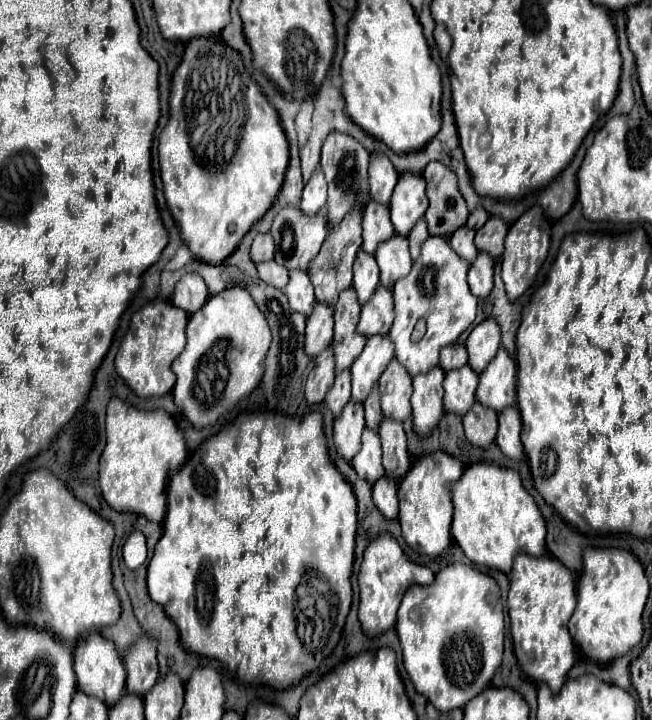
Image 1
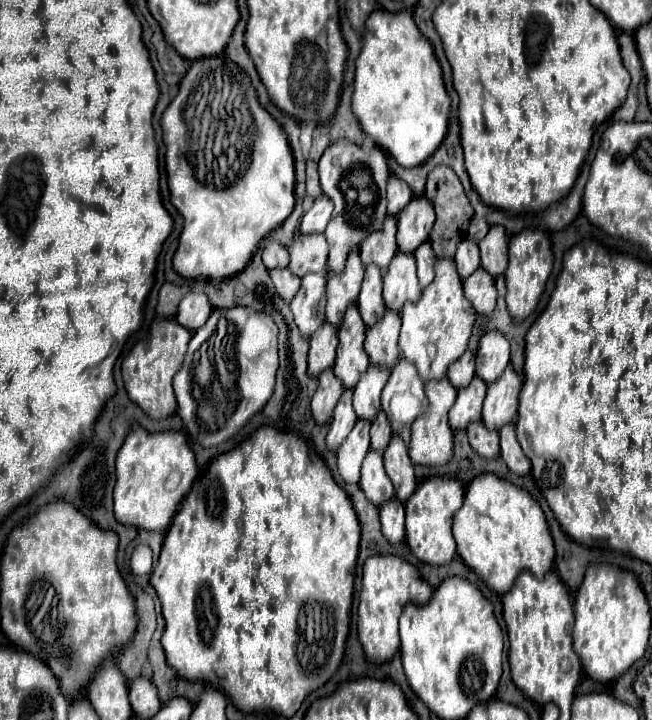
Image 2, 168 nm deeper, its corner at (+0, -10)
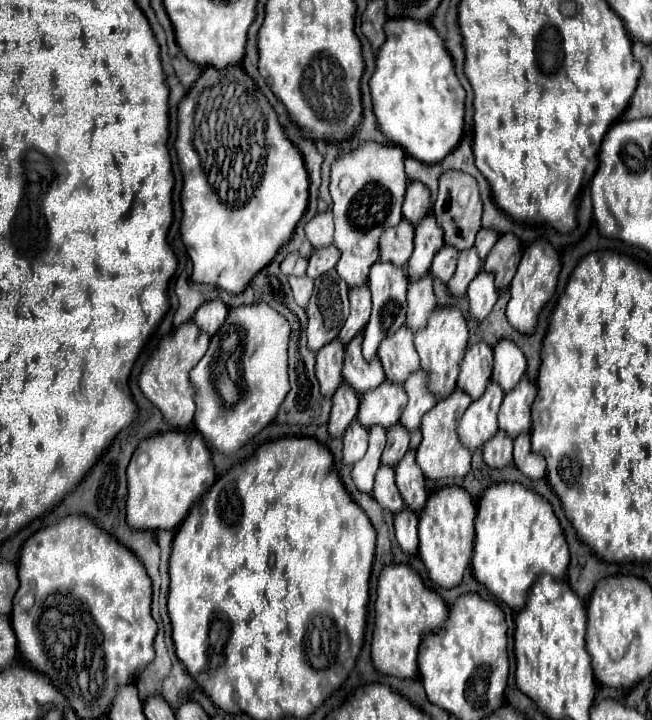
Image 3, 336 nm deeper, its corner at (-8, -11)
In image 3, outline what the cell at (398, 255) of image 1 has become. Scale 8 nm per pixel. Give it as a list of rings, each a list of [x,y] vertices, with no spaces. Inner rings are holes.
[[[424,276],[416,282],[410,282],[408,286],[408,316],[406,326],[412,332],[418,332],[426,326],[426,320],[430,318],[430,312],[438,306],[434,290],[432,290],[432,276]]]

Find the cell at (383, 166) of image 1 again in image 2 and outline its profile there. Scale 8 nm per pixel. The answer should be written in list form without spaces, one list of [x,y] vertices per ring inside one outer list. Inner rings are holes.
[[[390,175],[390,179],[388,179],[386,193],[388,193],[386,195],[386,199],[388,199],[388,215],[398,215],[406,207],[406,203],[412,199],[410,187],[402,179],[398,179],[394,175]]]

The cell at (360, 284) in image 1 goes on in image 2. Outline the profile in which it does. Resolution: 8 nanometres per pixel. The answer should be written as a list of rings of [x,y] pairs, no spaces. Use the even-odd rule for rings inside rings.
[[[374,265],[366,267],[362,289],[358,295],[358,309],[366,327],[372,327],[378,319],[382,319],[386,311],[386,305],[382,299],[382,273]]]

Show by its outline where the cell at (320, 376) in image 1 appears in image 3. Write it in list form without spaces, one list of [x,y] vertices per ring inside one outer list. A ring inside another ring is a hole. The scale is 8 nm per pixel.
[[[346,382],[336,390],[332,398],[332,414],[328,420],[328,432],[332,438],[342,438],[348,424],[358,412],[358,394]]]

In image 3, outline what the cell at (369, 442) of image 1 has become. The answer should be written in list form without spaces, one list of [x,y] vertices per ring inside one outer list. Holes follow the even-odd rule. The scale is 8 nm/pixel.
[[[380,466],[378,474],[376,474],[376,484],[374,484],[374,498],[382,508],[390,510],[392,514],[402,512],[404,500],[394,482],[394,468]]]

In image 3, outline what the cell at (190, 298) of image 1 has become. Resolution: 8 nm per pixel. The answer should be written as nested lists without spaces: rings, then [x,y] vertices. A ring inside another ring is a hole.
[[[212,300],[202,304],[192,320],[198,324],[198,328],[202,328],[202,332],[214,336],[218,328],[224,324],[226,316],[228,316],[226,304],[222,304],[222,300]]]

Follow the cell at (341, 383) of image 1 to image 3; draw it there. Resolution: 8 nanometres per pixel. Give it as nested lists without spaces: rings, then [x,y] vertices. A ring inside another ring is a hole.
[[[354,420],[344,434],[344,464],[352,466],[358,458],[366,454],[368,448],[368,428]]]

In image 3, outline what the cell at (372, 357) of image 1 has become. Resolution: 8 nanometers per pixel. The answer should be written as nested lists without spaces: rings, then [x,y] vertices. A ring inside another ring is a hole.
[[[386,380],[376,390],[362,394],[356,418],[366,428],[372,426],[390,428],[398,424],[404,406],[406,406],[404,388],[400,384],[392,384]]]

